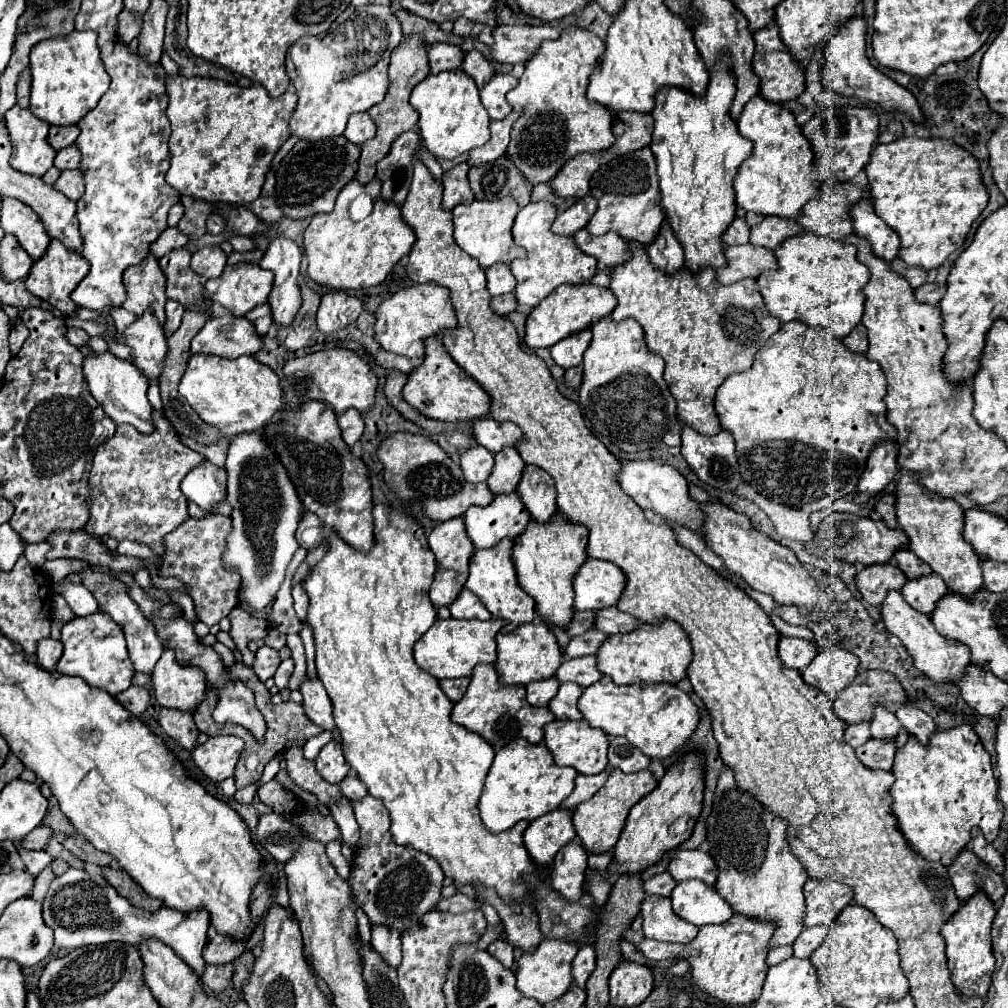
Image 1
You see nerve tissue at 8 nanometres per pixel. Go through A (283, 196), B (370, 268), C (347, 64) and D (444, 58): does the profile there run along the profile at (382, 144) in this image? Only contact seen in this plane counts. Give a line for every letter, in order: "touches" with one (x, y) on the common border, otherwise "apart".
A: touches (357, 162)
B: touches (359, 182)
C: touches (383, 96)
D: touches (428, 60)

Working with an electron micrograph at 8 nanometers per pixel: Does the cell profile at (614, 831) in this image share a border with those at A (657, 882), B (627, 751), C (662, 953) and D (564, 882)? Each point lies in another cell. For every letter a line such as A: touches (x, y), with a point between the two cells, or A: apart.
A: apart
B: touches (629, 772)
C: apart
D: touches (582, 845)

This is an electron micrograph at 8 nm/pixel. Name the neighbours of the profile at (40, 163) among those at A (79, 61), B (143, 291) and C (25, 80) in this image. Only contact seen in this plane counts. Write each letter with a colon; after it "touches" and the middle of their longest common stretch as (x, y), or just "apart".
A: touches (48, 131)
B: apart
C: touches (22, 107)

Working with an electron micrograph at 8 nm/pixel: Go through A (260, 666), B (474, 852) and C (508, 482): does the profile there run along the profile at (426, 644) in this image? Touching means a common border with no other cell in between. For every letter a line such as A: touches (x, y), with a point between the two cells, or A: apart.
A: apart
B: touches (415, 660)
C: apart

